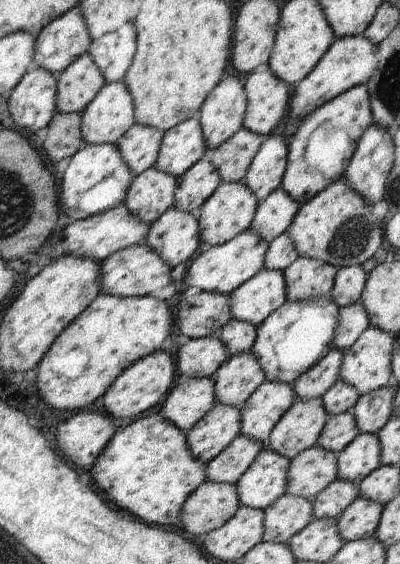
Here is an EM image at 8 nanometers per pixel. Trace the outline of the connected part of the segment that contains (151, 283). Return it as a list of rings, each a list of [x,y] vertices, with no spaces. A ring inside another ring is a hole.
[[[146,243],[125,247],[99,262],[100,294],[123,298],[147,296],[154,290],[173,283],[171,279],[172,269]]]

